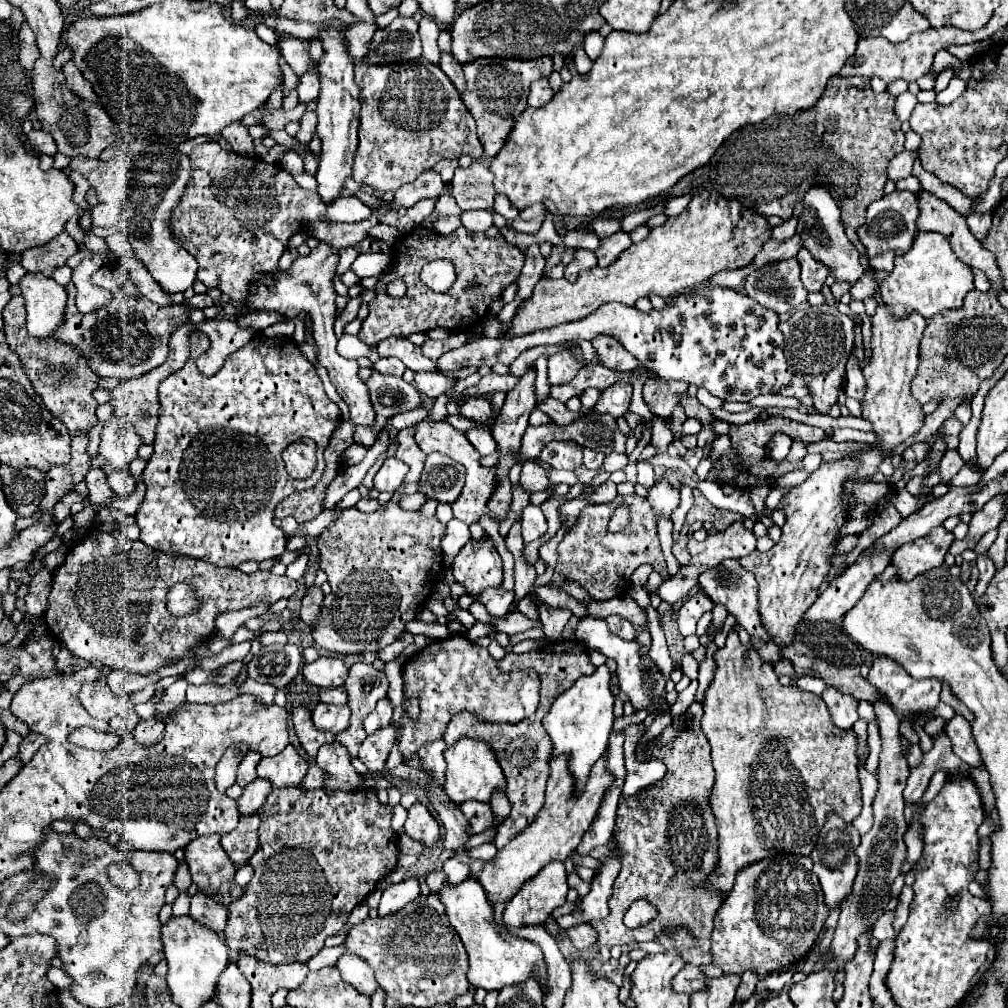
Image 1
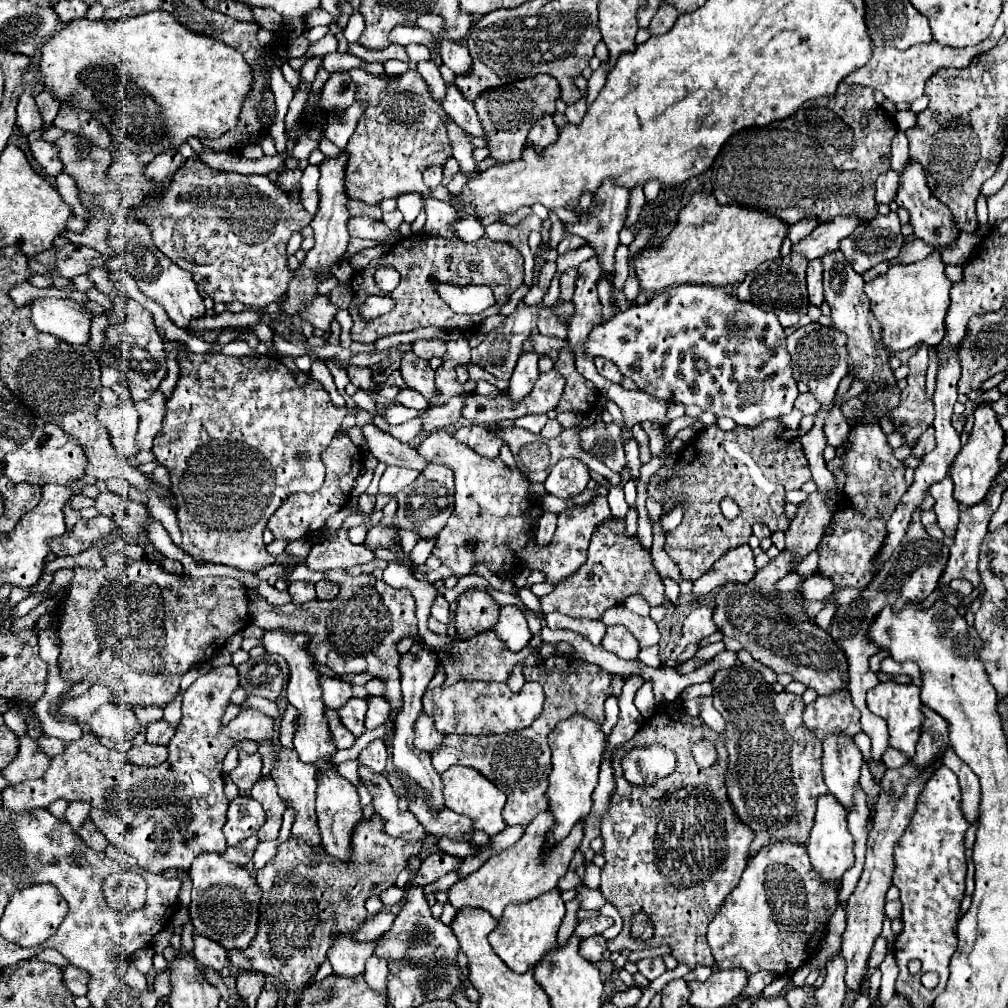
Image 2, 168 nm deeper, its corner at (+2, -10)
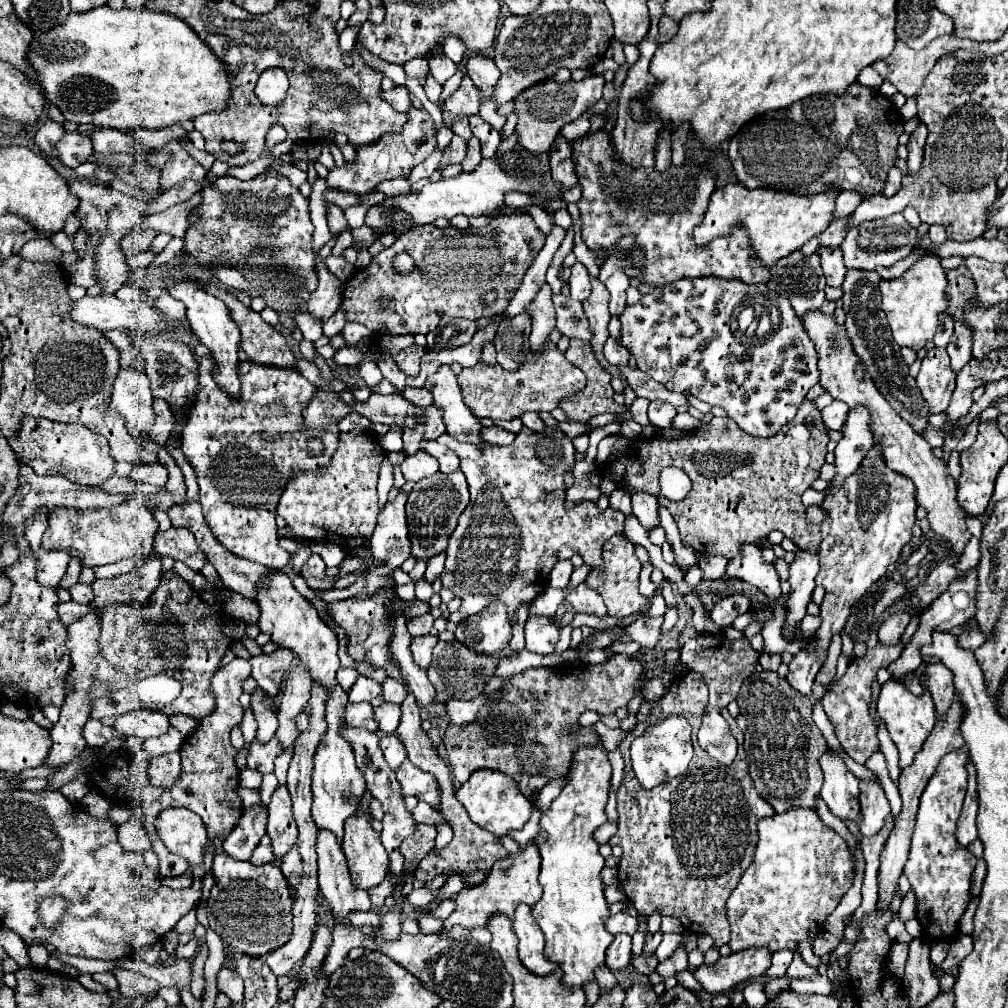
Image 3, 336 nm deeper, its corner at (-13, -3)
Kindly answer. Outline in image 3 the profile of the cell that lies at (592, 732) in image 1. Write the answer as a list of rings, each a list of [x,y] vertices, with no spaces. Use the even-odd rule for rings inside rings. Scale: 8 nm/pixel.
[[[603,743],[585,745],[573,753],[571,769],[567,775],[567,783],[561,789],[559,797],[551,803],[549,813],[541,817],[541,829],[547,831],[549,839],[539,845],[541,853],[541,875],[539,883],[543,887],[543,897],[535,903],[533,916],[542,929],[545,940],[545,955],[561,969],[561,985],[563,987],[581,987],[585,989],[587,983],[595,981],[595,969],[605,967],[605,949],[613,943],[613,935],[605,931],[605,919],[609,917],[609,905],[603,897],[603,883],[601,883],[601,869],[605,859],[599,855],[599,845],[593,841],[593,831],[601,827],[605,817],[605,805],[609,797],[609,781],[611,781],[611,765],[607,759],[607,751]]]

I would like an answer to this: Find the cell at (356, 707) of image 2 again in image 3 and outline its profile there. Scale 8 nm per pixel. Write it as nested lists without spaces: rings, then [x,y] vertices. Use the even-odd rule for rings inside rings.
[[[381,703],[377,707],[373,707],[373,719],[379,723],[379,729],[387,735],[395,733],[399,719],[401,719],[401,709],[399,705],[391,705],[391,703]]]

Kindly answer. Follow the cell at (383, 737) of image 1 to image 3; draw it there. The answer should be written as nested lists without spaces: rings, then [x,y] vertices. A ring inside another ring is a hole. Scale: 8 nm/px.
[[[383,735],[381,737],[381,749],[383,749],[385,761],[389,763],[391,769],[397,769],[403,763],[403,759],[407,757],[403,741],[397,735]]]

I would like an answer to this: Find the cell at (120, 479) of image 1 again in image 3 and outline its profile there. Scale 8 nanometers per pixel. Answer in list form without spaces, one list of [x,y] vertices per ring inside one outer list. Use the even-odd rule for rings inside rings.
[[[161,463],[155,465],[135,465],[131,471],[131,479],[135,483],[149,483],[149,485],[157,485],[157,487],[165,487],[167,483],[167,469]]]

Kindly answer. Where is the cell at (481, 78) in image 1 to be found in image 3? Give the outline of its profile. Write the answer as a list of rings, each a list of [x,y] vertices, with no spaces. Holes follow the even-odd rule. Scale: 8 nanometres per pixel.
[[[591,75],[581,81],[565,81],[557,83],[553,79],[547,79],[543,83],[531,85],[529,89],[521,91],[513,99],[513,113],[517,115],[517,141],[523,149],[527,149],[533,155],[541,155],[551,147],[551,141],[561,131],[563,125],[575,121],[581,117],[587,109],[591,109],[599,99],[603,91],[603,77]]]

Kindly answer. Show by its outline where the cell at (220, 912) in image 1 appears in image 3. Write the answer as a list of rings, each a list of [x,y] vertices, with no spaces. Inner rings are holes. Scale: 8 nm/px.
[[[227,965],[221,967],[221,971],[217,975],[217,987],[221,993],[231,997],[233,1003],[243,1001],[243,979],[235,971],[231,971]]]

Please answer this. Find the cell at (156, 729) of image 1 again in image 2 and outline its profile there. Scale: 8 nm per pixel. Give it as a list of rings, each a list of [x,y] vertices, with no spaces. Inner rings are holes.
[[[152,744],[132,748],[126,754],[126,758],[136,766],[160,766],[160,764],[164,764],[166,756],[168,756],[168,750],[164,746],[152,746]]]

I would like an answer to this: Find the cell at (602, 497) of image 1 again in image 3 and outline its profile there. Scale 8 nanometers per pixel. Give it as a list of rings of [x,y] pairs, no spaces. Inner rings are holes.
[[[527,427],[517,433],[521,439],[507,447],[491,443],[461,443],[447,433],[437,439],[461,459],[461,469],[471,493],[471,501],[461,513],[455,533],[449,537],[447,563],[441,579],[445,587],[453,589],[453,593],[463,599],[461,609],[451,613],[449,621],[461,623],[475,615],[477,595],[505,601],[509,617],[513,619],[515,609],[521,603],[531,603],[543,591],[543,583],[557,561],[581,555],[585,565],[597,569],[603,565],[603,543],[611,535],[623,531],[625,515],[617,509],[607,507],[605,513],[601,513],[595,503],[583,501],[571,511],[565,511],[563,503],[567,487],[563,483],[563,473],[573,465],[575,447],[561,431],[545,429],[543,433],[563,441],[557,469],[539,463],[533,451],[533,437],[539,433]]]

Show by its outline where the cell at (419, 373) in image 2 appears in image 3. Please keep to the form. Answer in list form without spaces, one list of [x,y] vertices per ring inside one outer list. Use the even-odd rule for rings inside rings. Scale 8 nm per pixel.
[[[449,365],[439,367],[437,373],[427,377],[425,387],[433,393],[435,405],[445,411],[443,417],[445,417],[447,433],[451,437],[455,437],[457,441],[481,443],[481,439],[479,439],[481,425],[479,425],[477,417],[471,413],[471,409],[467,409],[467,405],[461,397],[461,389],[457,385],[457,377],[451,371],[451,367]]]

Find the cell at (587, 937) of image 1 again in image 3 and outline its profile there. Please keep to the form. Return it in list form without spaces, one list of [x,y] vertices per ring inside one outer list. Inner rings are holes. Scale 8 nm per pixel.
[[[615,935],[613,945],[607,949],[607,967],[611,971],[627,967],[631,961],[631,937],[629,935]]]

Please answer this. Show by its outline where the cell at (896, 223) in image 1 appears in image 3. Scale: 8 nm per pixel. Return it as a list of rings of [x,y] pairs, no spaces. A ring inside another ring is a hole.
[[[895,213],[879,221],[865,221],[859,227],[851,229],[845,241],[841,243],[845,265],[855,269],[867,269],[867,271],[873,271],[879,265],[891,267],[897,261],[905,259],[915,249],[915,237],[917,237],[917,229],[911,227],[901,213]]]

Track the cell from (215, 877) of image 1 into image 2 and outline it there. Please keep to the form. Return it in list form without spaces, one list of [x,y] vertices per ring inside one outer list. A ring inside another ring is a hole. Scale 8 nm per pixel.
[[[220,854],[196,856],[188,874],[194,882],[190,916],[196,934],[222,944],[226,950],[246,948],[256,936],[256,924],[260,918],[258,916],[260,886],[256,884],[256,878],[240,864],[226,862]]]

